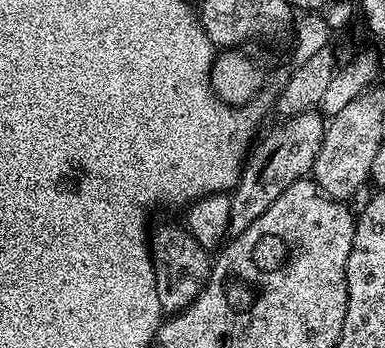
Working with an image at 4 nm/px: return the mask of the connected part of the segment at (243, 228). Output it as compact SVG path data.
M316 109L304 110L301 114L286 117L262 142L260 139L250 149L241 168L241 179L229 194L230 239L247 232L247 228L251 228L251 224L255 224L255 220L259 220L259 216L263 216L263 212L267 212L267 208L271 208L271 204L275 204L275 200L279 200L279 196L283 196L283 192L291 188L291 184L295 184L312 171L315 156L319 156L319 148L325 139L327 125L326 119L321 119L317 113Z

